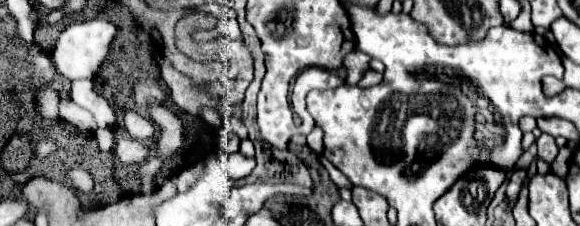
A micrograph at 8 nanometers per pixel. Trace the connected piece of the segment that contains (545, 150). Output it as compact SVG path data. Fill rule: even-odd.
M541 134L539 138L537 138L537 156L541 158L541 160L545 160L545 162L553 162L555 160L555 156L557 156L557 144L555 144L555 138L553 136L549 136L549 134Z

